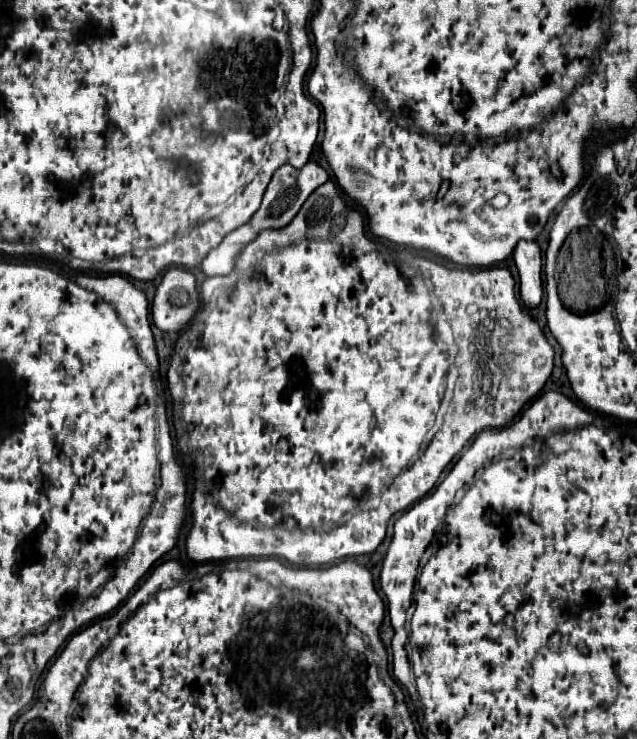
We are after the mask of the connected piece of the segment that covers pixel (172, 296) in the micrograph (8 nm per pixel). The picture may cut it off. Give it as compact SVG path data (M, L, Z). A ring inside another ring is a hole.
M168 268L152 300L152 320L164 332L176 332L190 322L200 306L196 278L182 268Z

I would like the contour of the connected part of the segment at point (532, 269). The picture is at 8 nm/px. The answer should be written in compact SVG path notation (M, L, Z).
M520 240L514 250L518 262L520 296L526 306L538 306L542 300L542 250L536 240Z

